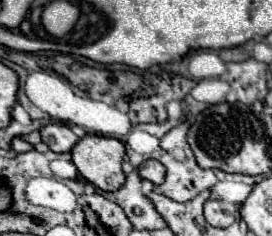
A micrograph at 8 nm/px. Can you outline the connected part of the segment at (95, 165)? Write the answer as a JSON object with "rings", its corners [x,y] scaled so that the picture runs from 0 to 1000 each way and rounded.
{"rings":[[[316,568],[265,627],[265,686],[301,754],[368,805],[419,814],[456,780],[456,610],[375,568]]]}

